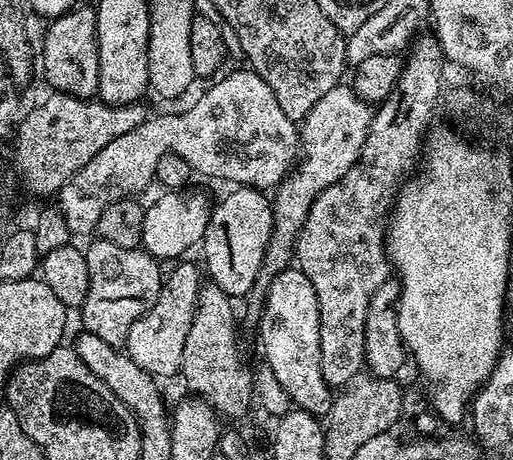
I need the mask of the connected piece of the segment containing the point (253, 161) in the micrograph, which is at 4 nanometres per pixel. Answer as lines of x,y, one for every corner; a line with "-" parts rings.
249,68
234,70
231,74
223,73
187,110
179,114
162,114
159,118
147,117
132,132
124,132
124,136
116,136
80,172
76,172
62,185
56,195
57,209
66,219
66,226
71,235
86,234
95,229
100,214
109,205
131,196
138,196
149,182
155,181
156,164
160,164
160,156
175,154
190,165
195,175
207,174
210,178
223,178
226,182
234,182
238,186
253,186
263,192
277,188
286,175
294,169
300,157
300,130
295,119
284,116
284,108
272,96
272,88
260,80
260,76

